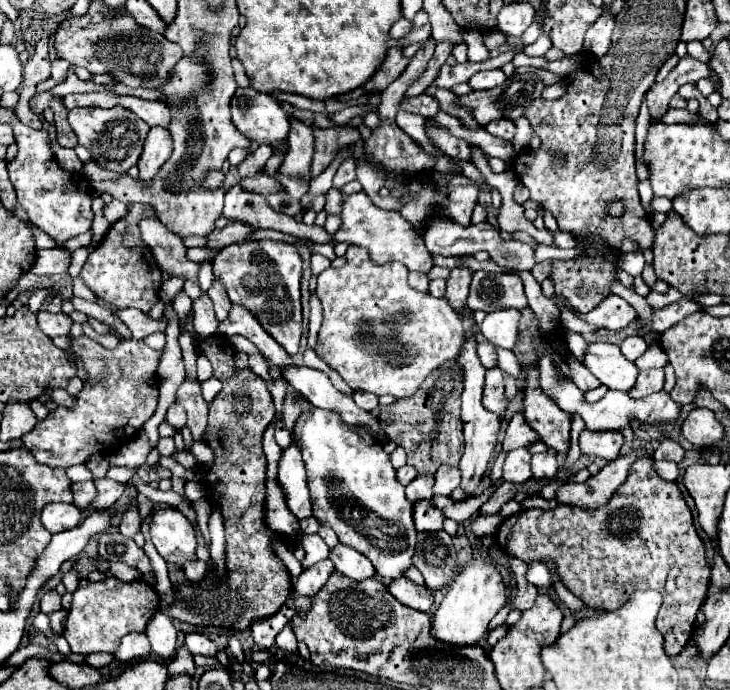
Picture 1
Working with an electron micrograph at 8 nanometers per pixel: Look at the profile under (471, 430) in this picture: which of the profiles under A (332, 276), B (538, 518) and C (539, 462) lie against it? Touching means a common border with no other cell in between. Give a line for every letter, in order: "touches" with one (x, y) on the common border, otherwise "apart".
A: touches (466, 338)
B: apart
C: apart

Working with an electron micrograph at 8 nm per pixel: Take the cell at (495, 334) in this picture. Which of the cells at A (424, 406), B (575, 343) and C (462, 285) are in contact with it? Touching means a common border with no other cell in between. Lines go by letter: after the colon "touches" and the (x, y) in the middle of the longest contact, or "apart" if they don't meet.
A: apart
B: apart
C: apart

